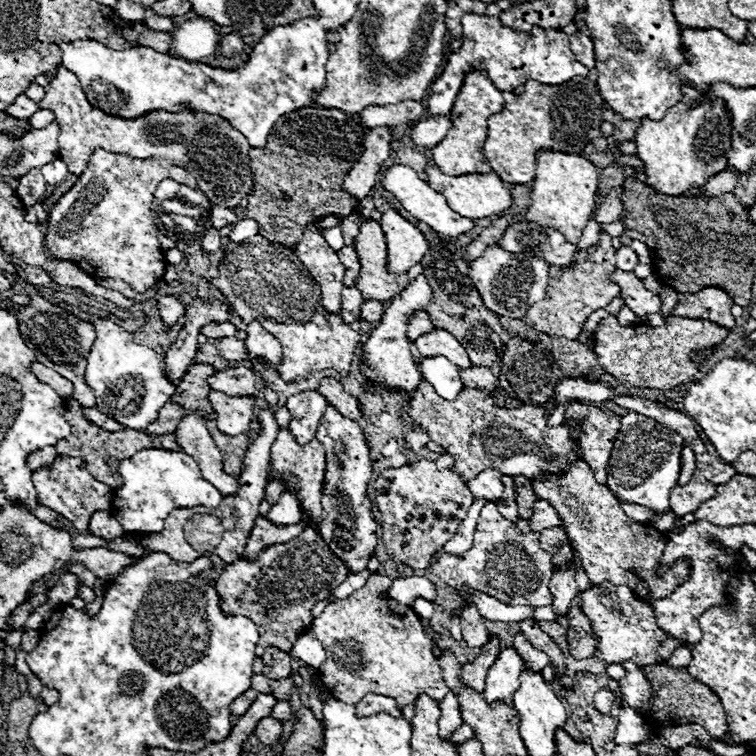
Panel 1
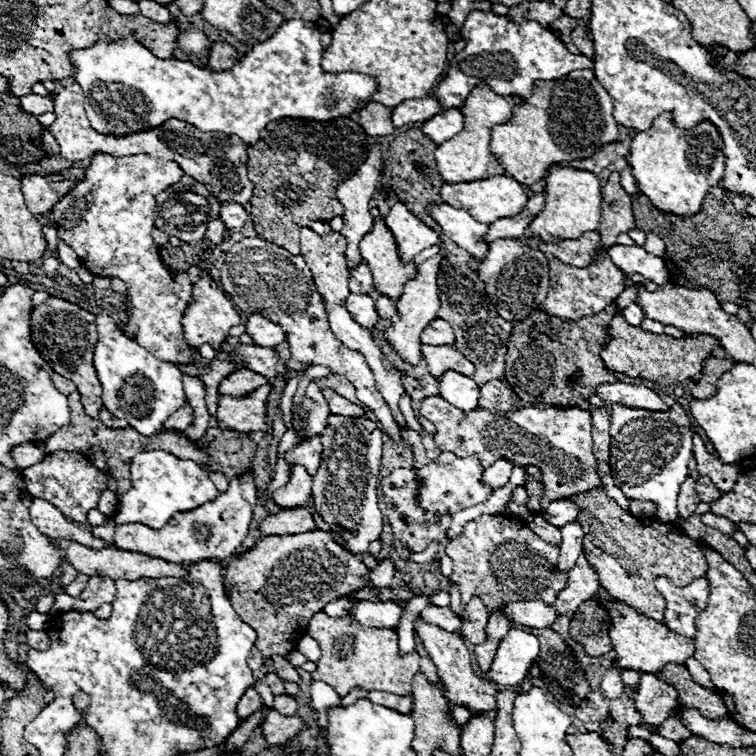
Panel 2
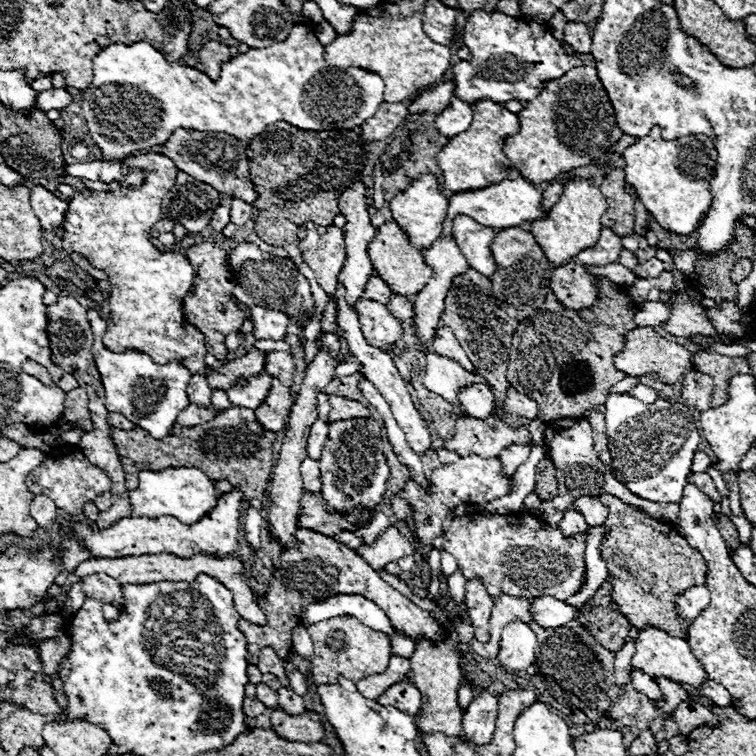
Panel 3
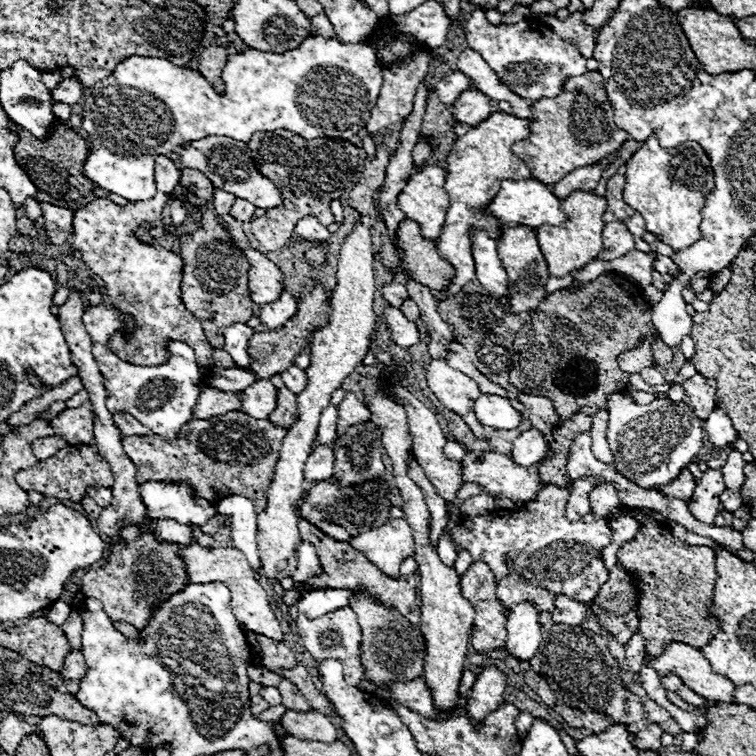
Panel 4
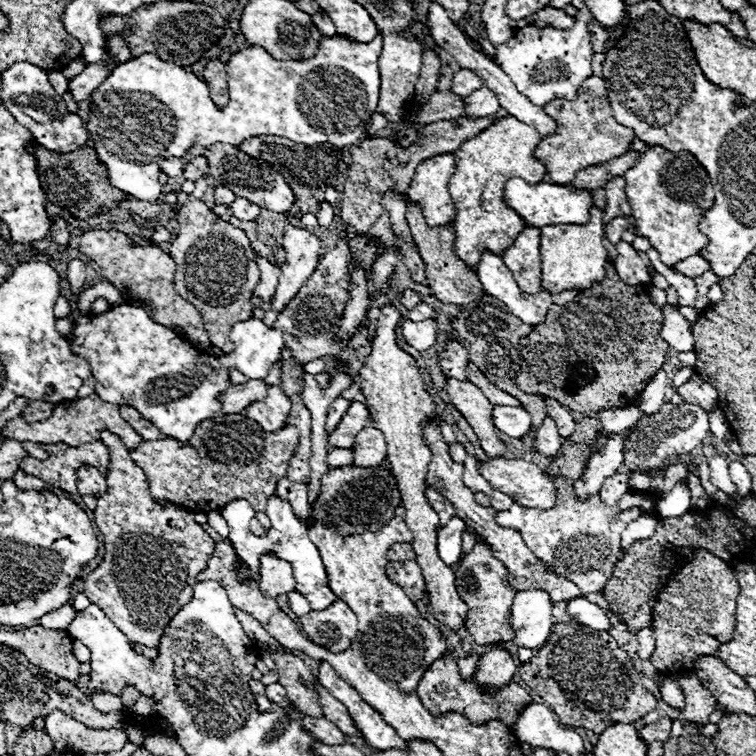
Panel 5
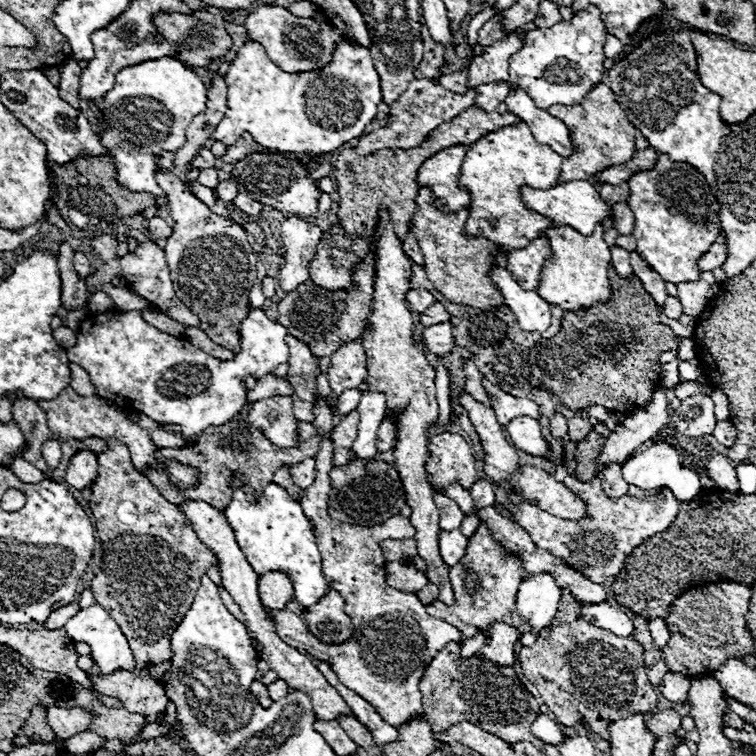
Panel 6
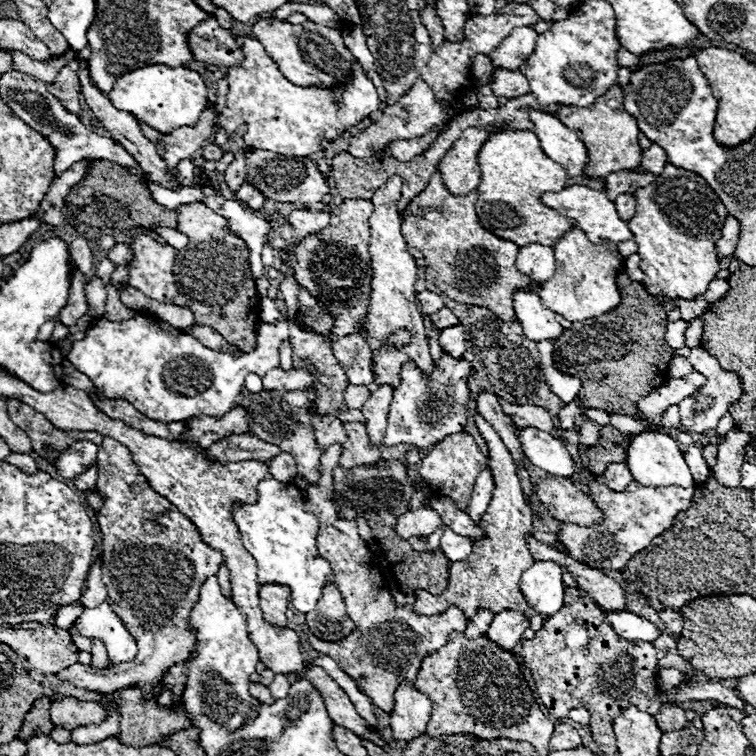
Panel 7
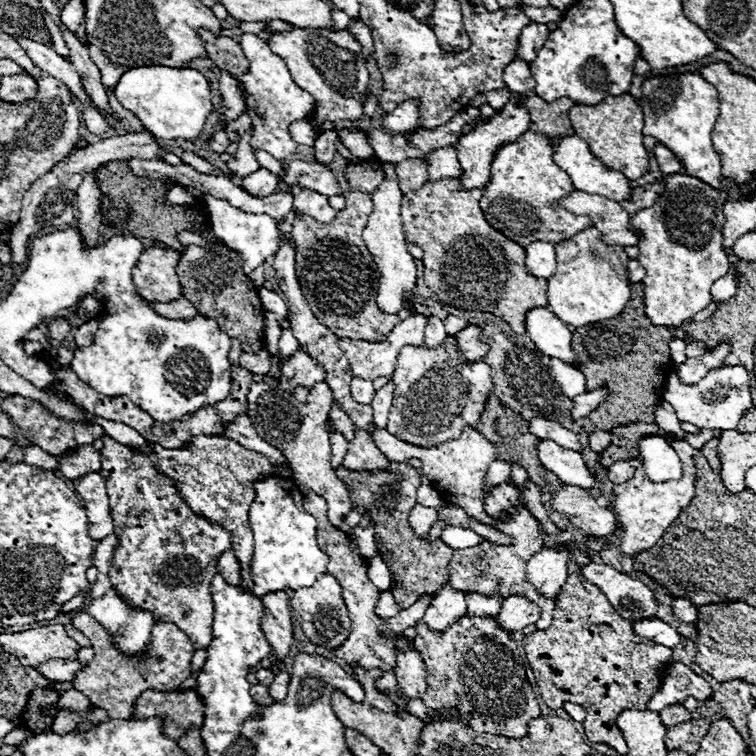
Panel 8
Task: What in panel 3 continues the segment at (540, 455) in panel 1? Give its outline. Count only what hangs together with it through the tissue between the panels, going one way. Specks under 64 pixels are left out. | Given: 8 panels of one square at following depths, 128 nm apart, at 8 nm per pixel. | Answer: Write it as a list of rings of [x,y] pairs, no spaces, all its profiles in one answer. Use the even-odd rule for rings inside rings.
[[[458,416],[454,436],[444,440],[444,448],[450,448],[460,456],[478,454],[482,458],[496,458],[504,448],[512,444],[534,446],[534,440],[528,428],[512,428],[498,416],[488,416],[486,420]],[[560,418],[560,420],[550,420],[546,422],[544,428],[544,450],[546,456],[554,462],[556,466],[556,480],[558,480],[558,496],[552,498],[550,502],[542,504],[538,508],[538,518],[546,520],[548,524],[558,524],[564,516],[564,510],[572,500],[578,496],[594,496],[594,494],[612,494],[624,500],[626,504],[640,508],[648,516],[654,516],[656,520],[672,524],[678,516],[678,504],[650,504],[650,500],[642,500],[634,496],[622,482],[614,478],[614,474],[600,462],[600,458],[594,452],[594,442],[592,442],[592,428],[586,418]]]

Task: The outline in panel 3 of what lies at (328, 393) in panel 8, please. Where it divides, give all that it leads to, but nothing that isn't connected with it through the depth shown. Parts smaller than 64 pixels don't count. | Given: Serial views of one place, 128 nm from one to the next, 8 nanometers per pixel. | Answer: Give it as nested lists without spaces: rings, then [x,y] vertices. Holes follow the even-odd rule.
[[[258,374],[252,378],[242,378],[238,384],[234,384],[232,388],[226,390],[228,400],[234,406],[242,406],[242,408],[250,408],[256,410],[262,400],[266,398],[268,390],[270,390],[270,376],[268,374]]]

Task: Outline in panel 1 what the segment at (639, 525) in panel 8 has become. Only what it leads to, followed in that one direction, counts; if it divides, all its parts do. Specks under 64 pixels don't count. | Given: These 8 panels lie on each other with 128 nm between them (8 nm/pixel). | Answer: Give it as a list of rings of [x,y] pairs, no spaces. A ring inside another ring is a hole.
[[[486,504],[480,512],[478,526],[474,532],[474,548],[466,556],[438,556],[438,562],[432,564],[432,574],[436,574],[444,584],[452,588],[480,590],[504,604],[522,604],[522,606],[550,606],[550,578],[552,578],[552,558],[538,550],[538,534],[524,534],[518,530],[516,522],[500,516],[496,504]]]

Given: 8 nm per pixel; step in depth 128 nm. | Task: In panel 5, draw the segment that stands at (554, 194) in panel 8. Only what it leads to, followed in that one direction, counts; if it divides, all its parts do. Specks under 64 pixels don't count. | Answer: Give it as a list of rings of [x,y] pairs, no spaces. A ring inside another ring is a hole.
[[[504,116],[474,136],[474,140],[466,140],[462,148],[454,152],[456,170],[448,186],[454,208],[458,210],[452,220],[456,236],[454,252],[470,270],[476,268],[484,250],[492,250],[494,254],[504,252],[514,242],[516,232],[524,228],[524,222],[518,218],[518,214],[506,206],[502,190],[506,180],[516,176],[530,184],[544,180],[546,166],[532,156],[540,138],[542,136],[534,126],[522,124],[512,116]]]

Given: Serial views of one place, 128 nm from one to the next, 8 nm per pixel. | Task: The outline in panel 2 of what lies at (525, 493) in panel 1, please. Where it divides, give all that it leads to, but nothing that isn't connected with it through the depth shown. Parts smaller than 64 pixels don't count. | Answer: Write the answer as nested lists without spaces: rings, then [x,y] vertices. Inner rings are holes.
[[[536,466],[526,468],[526,492],[530,498],[540,498],[542,496],[542,484],[540,484],[540,470]]]

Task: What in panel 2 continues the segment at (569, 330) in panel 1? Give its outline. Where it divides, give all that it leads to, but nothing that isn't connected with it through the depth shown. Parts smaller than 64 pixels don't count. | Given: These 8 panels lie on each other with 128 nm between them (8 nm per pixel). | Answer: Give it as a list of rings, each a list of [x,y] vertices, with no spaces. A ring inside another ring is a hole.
[[[612,172],[606,186],[602,188],[602,220],[598,224],[600,248],[616,244],[616,236],[636,228],[630,196],[620,186],[620,174]],[[602,252],[602,256],[598,256],[590,266],[584,266],[584,268],[566,266],[564,262],[554,260],[554,258],[550,258],[548,262],[550,262],[550,280],[552,280],[550,292],[548,292],[548,298],[542,304],[538,304],[538,310],[550,316],[558,316],[560,320],[576,322],[584,316],[596,314],[604,310],[608,304],[612,304],[616,296],[626,288],[624,274],[610,260],[608,252]]]

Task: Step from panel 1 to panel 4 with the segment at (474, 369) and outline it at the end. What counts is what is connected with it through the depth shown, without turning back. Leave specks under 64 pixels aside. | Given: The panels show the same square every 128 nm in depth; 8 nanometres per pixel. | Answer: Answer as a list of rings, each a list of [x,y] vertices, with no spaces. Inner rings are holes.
[[[520,394],[518,400],[526,406],[526,410],[530,412],[530,422],[532,428],[536,430],[554,430],[558,426],[558,416],[556,410],[552,406],[552,402],[544,396],[528,396],[528,394]]]

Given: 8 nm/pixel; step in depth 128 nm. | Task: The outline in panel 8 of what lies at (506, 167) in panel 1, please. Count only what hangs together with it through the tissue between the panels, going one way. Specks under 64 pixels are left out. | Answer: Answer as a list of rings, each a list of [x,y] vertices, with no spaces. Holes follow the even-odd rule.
[[[606,96],[602,104],[596,106],[572,106],[568,110],[568,118],[572,122],[574,132],[588,142],[590,152],[604,162],[606,168],[618,170],[630,178],[638,178],[648,168],[648,152],[644,148],[644,134],[642,134],[642,110],[636,104],[634,96]]]

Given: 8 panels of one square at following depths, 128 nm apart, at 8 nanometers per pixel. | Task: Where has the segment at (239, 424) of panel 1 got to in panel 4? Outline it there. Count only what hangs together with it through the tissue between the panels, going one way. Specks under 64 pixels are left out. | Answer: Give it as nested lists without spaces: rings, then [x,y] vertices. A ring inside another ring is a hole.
[[[274,374],[274,376],[270,378],[270,382],[276,386],[278,402],[276,402],[276,410],[274,410],[268,418],[270,418],[272,424],[278,424],[278,426],[282,426],[282,428],[290,428],[290,426],[294,424],[294,420],[296,420],[296,418],[294,418],[294,412],[296,412],[296,394],[290,392],[290,390],[284,386],[280,374]]]

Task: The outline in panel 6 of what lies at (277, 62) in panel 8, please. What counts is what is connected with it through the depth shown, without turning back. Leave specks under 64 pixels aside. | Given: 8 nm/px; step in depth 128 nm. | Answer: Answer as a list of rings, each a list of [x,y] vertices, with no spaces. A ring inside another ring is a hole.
[[[350,40],[336,44],[332,60],[324,68],[300,74],[280,70],[258,42],[246,42],[230,62],[226,84],[228,110],[210,136],[226,146],[232,146],[242,132],[250,132],[264,148],[326,154],[352,138],[360,138],[382,102],[380,76],[374,68],[370,48],[352,44]],[[258,54],[262,54],[262,58],[258,58]]]

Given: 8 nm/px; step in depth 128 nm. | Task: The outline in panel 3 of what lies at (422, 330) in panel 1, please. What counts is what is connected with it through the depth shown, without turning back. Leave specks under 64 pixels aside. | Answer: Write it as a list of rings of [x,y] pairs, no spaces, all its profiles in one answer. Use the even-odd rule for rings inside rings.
[[[440,324],[438,330],[436,330],[436,336],[434,336],[434,340],[432,340],[432,350],[438,352],[438,354],[442,354],[442,356],[450,356],[450,358],[458,360],[466,370],[476,372],[476,370],[472,368],[472,362],[468,360],[468,356],[466,356],[466,352],[464,352],[464,348],[458,344],[454,332],[452,332],[448,326],[444,326],[444,324]]]

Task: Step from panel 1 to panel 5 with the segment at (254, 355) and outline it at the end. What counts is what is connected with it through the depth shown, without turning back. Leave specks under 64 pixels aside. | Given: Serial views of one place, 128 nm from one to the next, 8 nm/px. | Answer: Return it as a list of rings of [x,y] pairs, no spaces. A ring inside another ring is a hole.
[[[286,226],[284,248],[288,252],[288,258],[286,258],[286,264],[280,266],[282,274],[276,286],[276,294],[270,302],[274,312],[282,312],[286,304],[298,294],[300,286],[312,276],[318,264],[320,240],[308,230]]]

